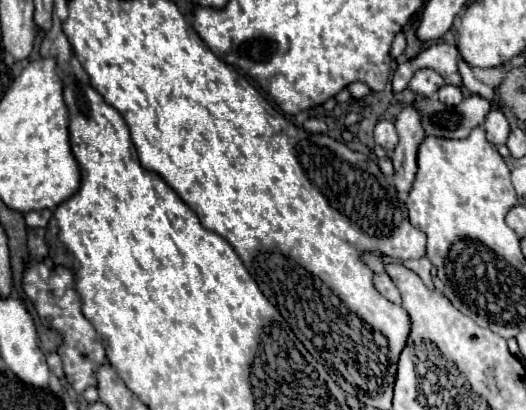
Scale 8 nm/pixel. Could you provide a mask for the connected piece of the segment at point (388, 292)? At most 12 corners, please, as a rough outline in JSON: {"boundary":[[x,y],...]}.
{"boundary":[[386,272],[374,274],[376,290],[392,300],[402,304],[398,288],[392,284]]}

